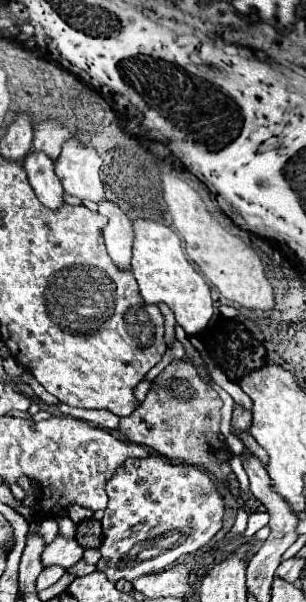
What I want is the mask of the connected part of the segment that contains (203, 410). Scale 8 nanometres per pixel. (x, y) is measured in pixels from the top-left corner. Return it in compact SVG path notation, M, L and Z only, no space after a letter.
M176 360L156 376L142 406L132 416L120 418L120 432L128 440L148 446L174 462L204 468L226 482L226 476L232 470L228 466L230 450L218 440L220 408L220 396L202 380L198 370L190 362Z

